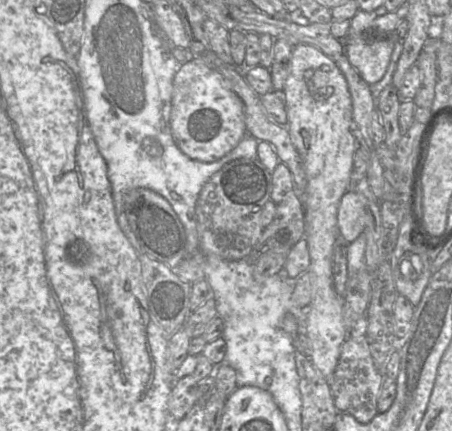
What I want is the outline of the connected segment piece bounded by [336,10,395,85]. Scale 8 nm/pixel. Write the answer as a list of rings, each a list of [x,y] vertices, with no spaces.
[[[359,10],[350,20],[350,27],[345,38],[336,38],[343,42],[345,55],[350,64],[369,85],[382,79],[395,46],[393,35],[378,38],[367,35],[376,17],[374,11]]]

